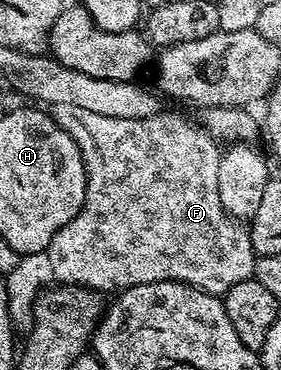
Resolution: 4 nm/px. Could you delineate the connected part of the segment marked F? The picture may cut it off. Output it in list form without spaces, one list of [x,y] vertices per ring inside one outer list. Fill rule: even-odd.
[[[57,105],[53,108],[53,118],[61,125],[61,129],[65,129],[65,133],[69,133],[69,137],[73,137],[73,141],[77,141],[87,174],[87,192],[83,208],[79,210],[78,219],[60,229],[53,237],[53,241],[49,241],[46,249],[50,264],[53,265],[53,277],[56,284],[87,287],[90,291],[100,293],[108,293],[107,291],[115,293],[120,289],[137,285],[173,281],[222,297],[235,285],[241,285],[243,281],[254,276],[257,256],[253,249],[250,230],[221,205],[217,189],[217,169],[221,158],[221,147],[217,140],[203,128],[202,122],[195,120],[194,123],[189,116],[182,115],[179,111],[167,111],[167,109],[160,110],[158,115],[141,121],[125,121],[121,117],[101,117],[97,113],[88,113],[85,109],[77,109],[74,105]]]

